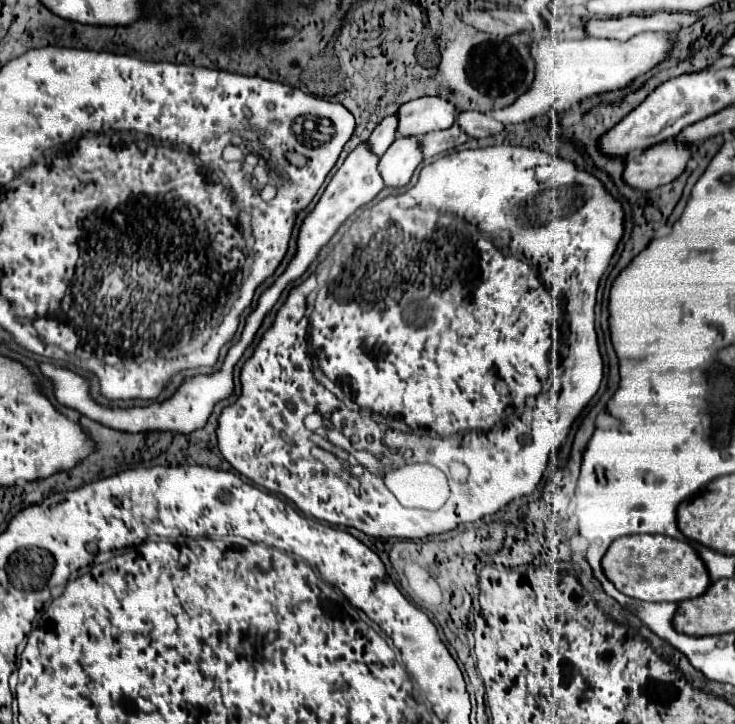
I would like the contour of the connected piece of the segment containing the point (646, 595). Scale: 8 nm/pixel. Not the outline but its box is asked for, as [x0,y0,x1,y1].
[602,535,712,603]

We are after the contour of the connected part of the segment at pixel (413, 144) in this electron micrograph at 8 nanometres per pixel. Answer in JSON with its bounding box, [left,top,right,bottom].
[380,137,422,187]

